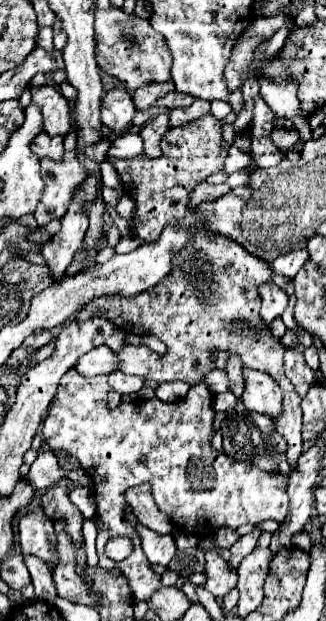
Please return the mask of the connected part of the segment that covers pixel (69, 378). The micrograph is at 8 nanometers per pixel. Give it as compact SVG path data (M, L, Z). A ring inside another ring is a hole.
M70 368L62 376L56 400L52 400L52 408L42 422L42 436L50 450L66 450L76 456L92 478L97 502L93 521L97 527L98 566L106 570L118 566L128 574L136 600L152 598L162 582L150 568L139 534L124 516L124 490L150 484L158 510L182 526L180 530L194 536L210 536L212 528L220 526L236 530L242 524L260 524L264 520L282 522L286 518L286 474L266 474L212 448L212 424L216 414L212 406L214 392L204 378L192 384L182 400L162 402L158 398L138 398L130 404L120 404L114 410L107 406L108 390L107 376L86 378L78 374L76 368ZM112 536L136 538L135 548L124 562L114 562L103 552L103 546Z

